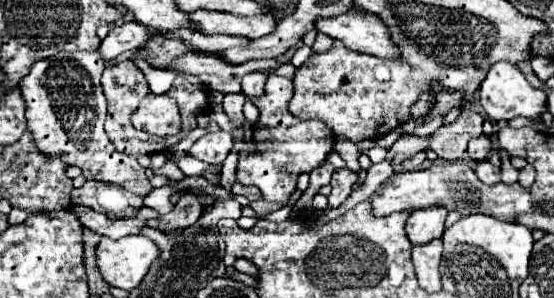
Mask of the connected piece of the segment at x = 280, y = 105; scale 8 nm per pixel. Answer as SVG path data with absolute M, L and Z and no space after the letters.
M271 73L265 83L263 97L251 101L259 109L259 119L253 123L251 131L251 141L255 147L239 147L239 139L233 145L233 151L239 155L235 173L237 183L259 187L267 201L289 201L291 193L297 189L297 177L319 167L333 151L335 143L331 129L323 125L323 121L301 121L287 111L291 97L293 81Z

